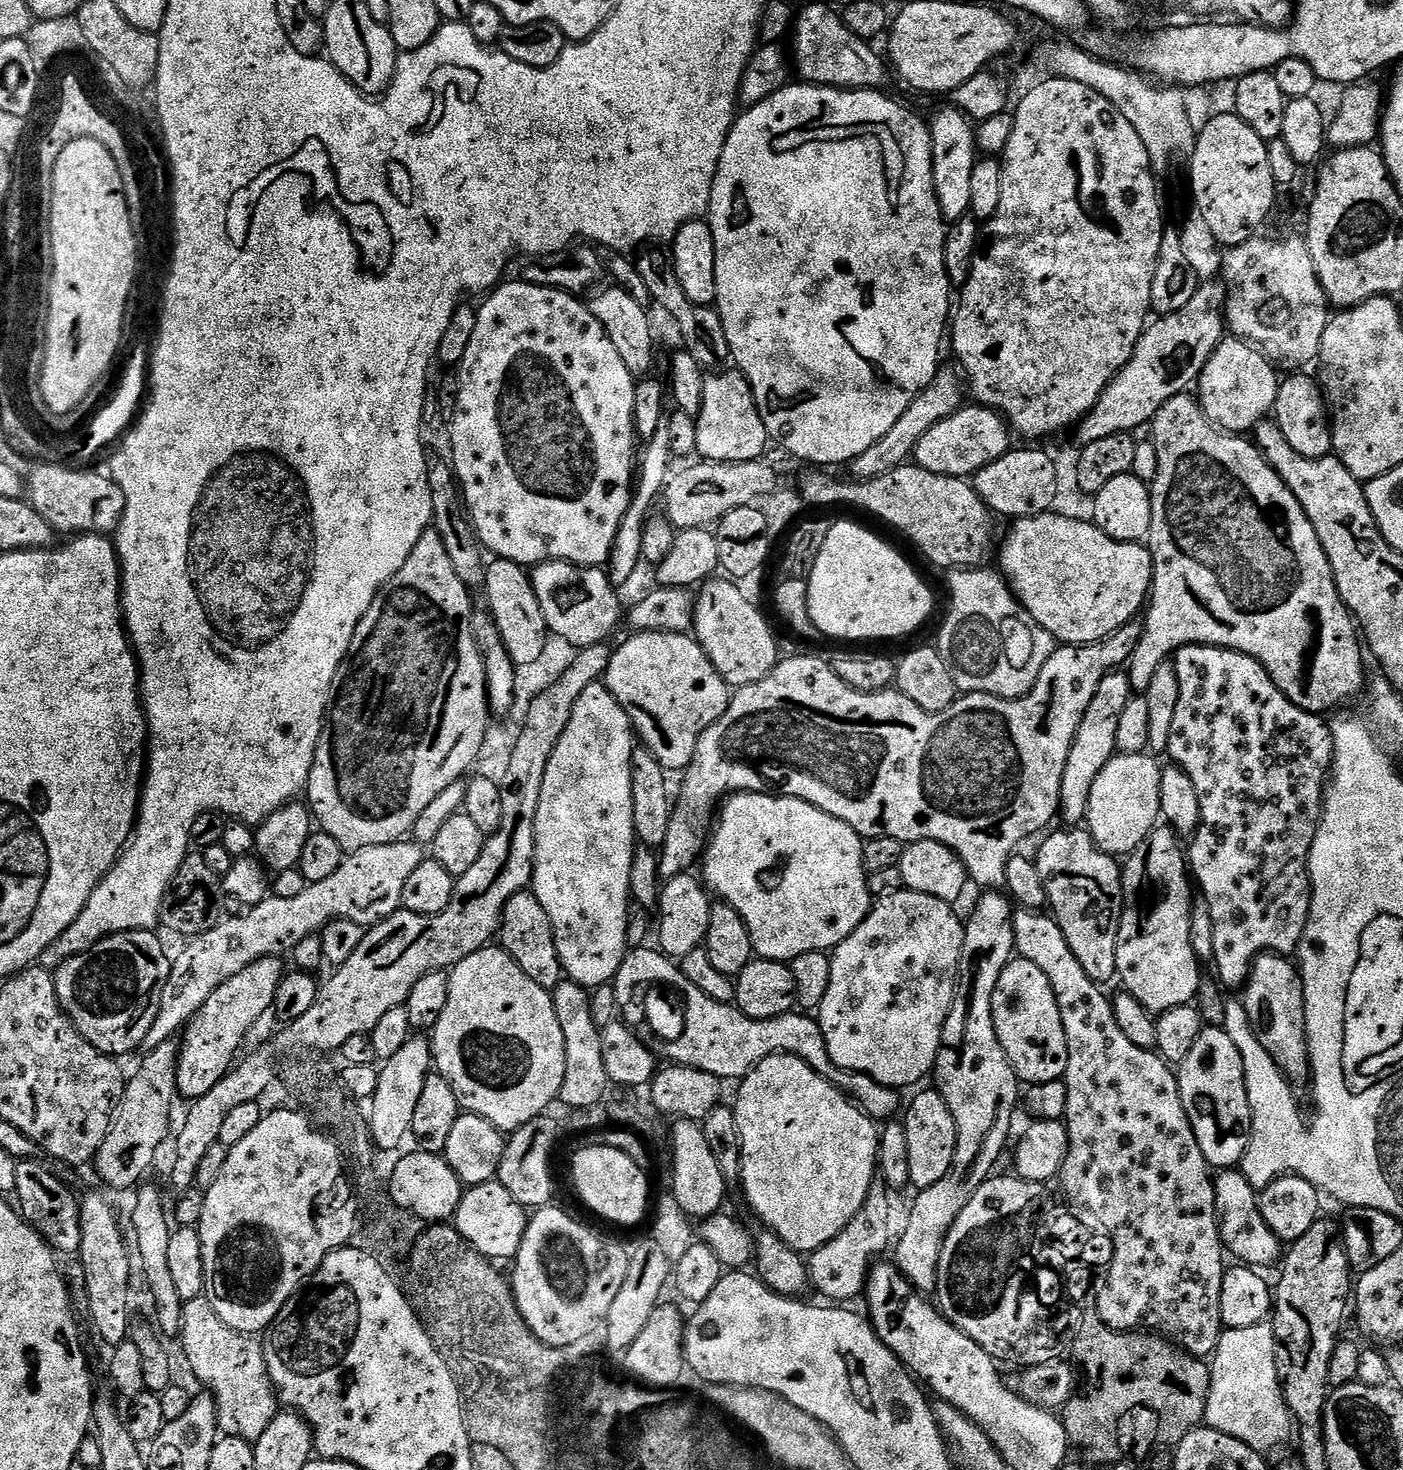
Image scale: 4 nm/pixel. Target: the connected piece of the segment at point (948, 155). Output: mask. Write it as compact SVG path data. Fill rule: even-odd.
M955 107L940 111L929 123L932 148L931 174L939 210L953 224L969 213L970 177L976 161L975 131L969 119Z

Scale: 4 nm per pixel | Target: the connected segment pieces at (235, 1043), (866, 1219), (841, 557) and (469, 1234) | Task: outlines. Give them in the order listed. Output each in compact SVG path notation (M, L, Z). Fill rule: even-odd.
M267 956L250 966L246 966L246 970L234 974L234 978L222 982L222 986L218 986L218 990L214 990L214 994L210 994L210 998L206 998L203 1006L196 1011L195 1017L188 1021L186 1031L183 1033L183 1036L185 1035L184 1045L182 1043L179 1045L176 1062L176 1091L181 1097L185 1096L185 1101L191 1102L202 1098L202 1094L214 1090L214 1086L218 1086L218 1082L224 1075L232 1071L238 1060L236 1051L243 1046L248 1031L264 1015L269 1015L274 1002L274 994L278 990L280 980L286 974L286 968L283 968L280 963L282 963L281 957Z
M883 1183L872 1185L862 1210L850 1218L850 1222L830 1242L824 1243L808 1258L809 1283L830 1302L852 1302L856 1295L865 1291L868 1274L873 1264L881 1259L884 1251L889 1251L892 1236L892 1208L888 1205L889 1189Z
M840 520L829 527L816 560L812 564L812 573L808 575L808 613L812 619L812 625L816 627L821 637L833 636L836 640L896 640L899 636L908 636L911 632L918 631L927 622L931 612L932 592L928 589L927 582L912 569L911 562L898 549L891 548L882 537L875 536L870 529L863 528L860 524L851 524L848 520Z
M499 1179L487 1180L484 1184L471 1185L463 1193L454 1217L454 1227L463 1240L485 1260L512 1262L522 1246L529 1215L529 1209L520 1205L514 1194L510 1194L510 1190L500 1184Z

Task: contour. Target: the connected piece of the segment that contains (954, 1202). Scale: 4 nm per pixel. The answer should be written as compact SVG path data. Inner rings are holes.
M984 890L979 893L972 913L964 920L964 941L958 962L956 975L956 989L954 1002L950 1006L950 1014L942 1030L940 1053L936 1059L934 1077L935 1087L940 1097L950 1106L950 1114L954 1118L956 1127L956 1145L954 1146L954 1162L950 1162L950 1170L934 1182L934 1186L919 1189L915 1193L916 1201L908 1212L908 1221L904 1224L904 1233L899 1236L894 1244L896 1257L894 1263L901 1274L908 1279L908 1283L920 1294L932 1294L936 1290L938 1278L938 1258L942 1254L942 1246L950 1226L962 1214L966 1202L974 1198L974 1194L993 1175L996 1163L1004 1152L1004 1143L1008 1140L1008 1131L1012 1128L1012 1111L1018 1108L1018 1081L1002 1046L998 1042L998 1034L994 1030L994 1014L992 1013L992 999L994 990L998 986L998 974L1002 974L1004 967L1014 958L1016 943L1014 942L1014 915L1009 899L1000 890Z

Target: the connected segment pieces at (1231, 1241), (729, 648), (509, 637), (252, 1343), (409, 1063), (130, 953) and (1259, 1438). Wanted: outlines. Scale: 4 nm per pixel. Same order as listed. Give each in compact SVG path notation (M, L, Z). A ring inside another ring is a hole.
M1224 1170L1215 1177L1216 1215L1220 1222L1220 1243L1224 1245L1229 1257L1237 1256L1239 1263L1264 1270L1267 1264L1281 1259L1282 1241L1266 1226L1258 1207L1258 1192L1252 1188L1243 1172Z
M709 578L695 593L694 638L729 686L753 684L770 674L778 663L776 640L764 616L744 597L739 583Z
M499 558L493 559L486 567L482 592L483 595L488 595L487 611L502 634L502 642L510 654L512 663L520 665L537 661L545 649L550 633L525 565Z
M203 1296L184 1301L178 1343L184 1347L189 1370L216 1400L217 1429L223 1435L249 1442L262 1438L278 1411L276 1387L268 1373L263 1343L255 1335L226 1326Z
M410 1038L394 1058L383 1061L379 1065L378 1086L374 1090L370 1107L366 1115L373 1142L382 1150L399 1148L409 1139L414 1110L418 1106L418 1098L422 1096L422 1086L426 1086L426 1078L433 1071L432 1046L427 1039Z
M152 930L143 932L119 932L100 940L90 950L72 956L54 969L56 1000L60 1009L68 1016L73 1028L105 1056L121 1058L127 1052L141 1047L144 1035L156 1018L154 997L159 993L164 979L168 976L170 956L164 953L164 944ZM136 1000L136 1016L127 1016L128 1007Z
M1268 1322L1258 1326L1225 1329L1221 1333L1209 1367L1211 1388L1204 1411L1205 1425L1228 1437L1234 1437L1261 1454L1268 1454L1268 1451L1278 1447L1292 1434L1291 1413L1277 1376L1275 1345L1273 1328Z

